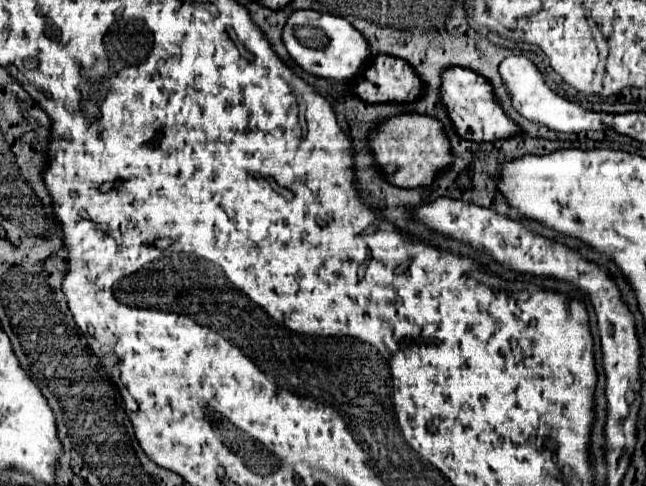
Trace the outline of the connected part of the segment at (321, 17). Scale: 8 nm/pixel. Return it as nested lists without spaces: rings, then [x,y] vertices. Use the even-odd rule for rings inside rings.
[[[294,10],[282,28],[282,42],[292,60],[304,72],[320,78],[334,78],[348,82],[354,76],[360,76],[362,68],[372,58],[372,52],[364,36],[350,22],[328,12],[324,14],[316,10]]]

